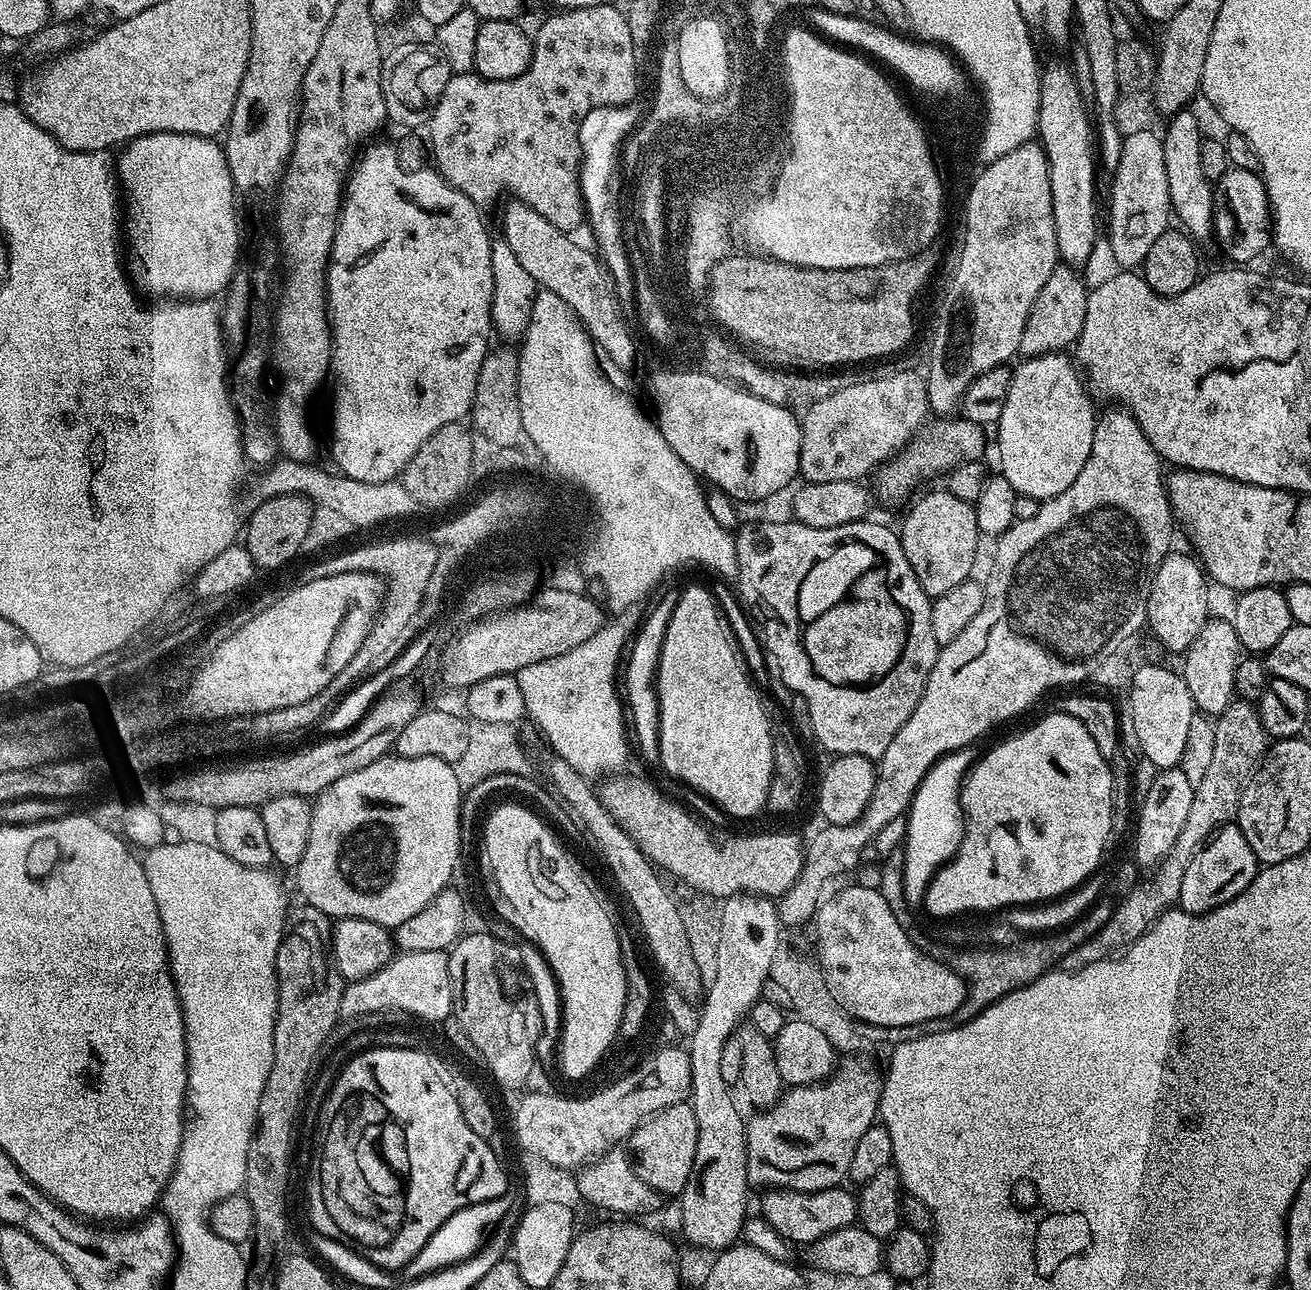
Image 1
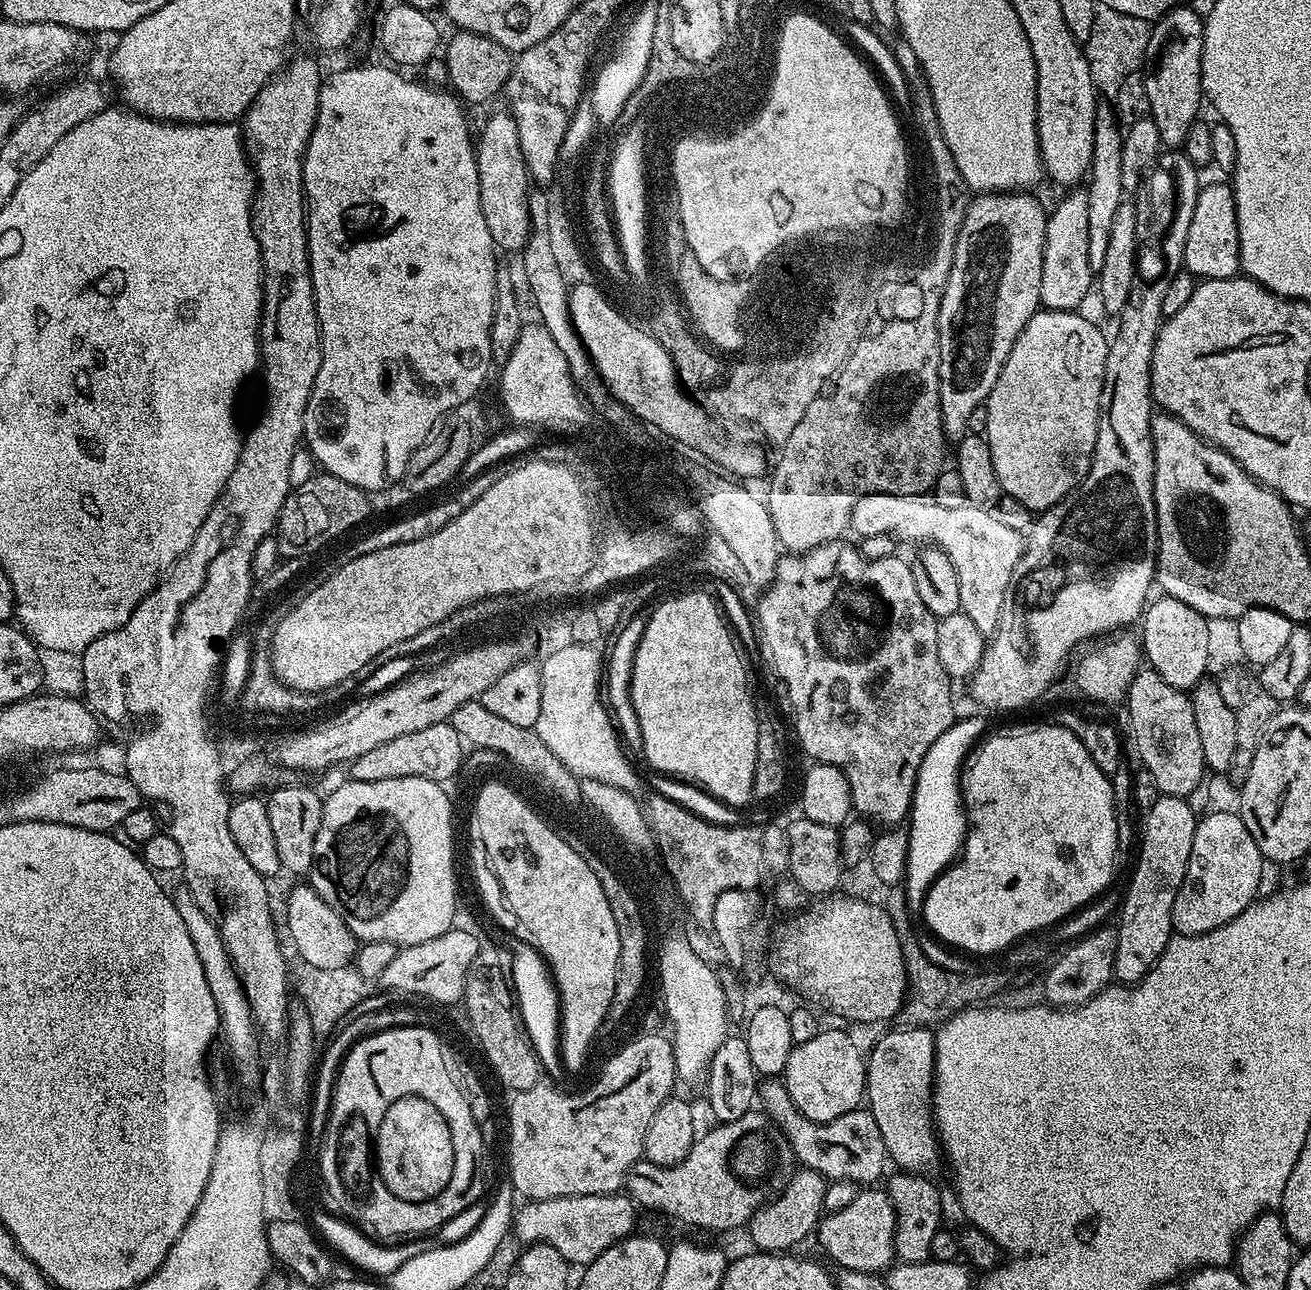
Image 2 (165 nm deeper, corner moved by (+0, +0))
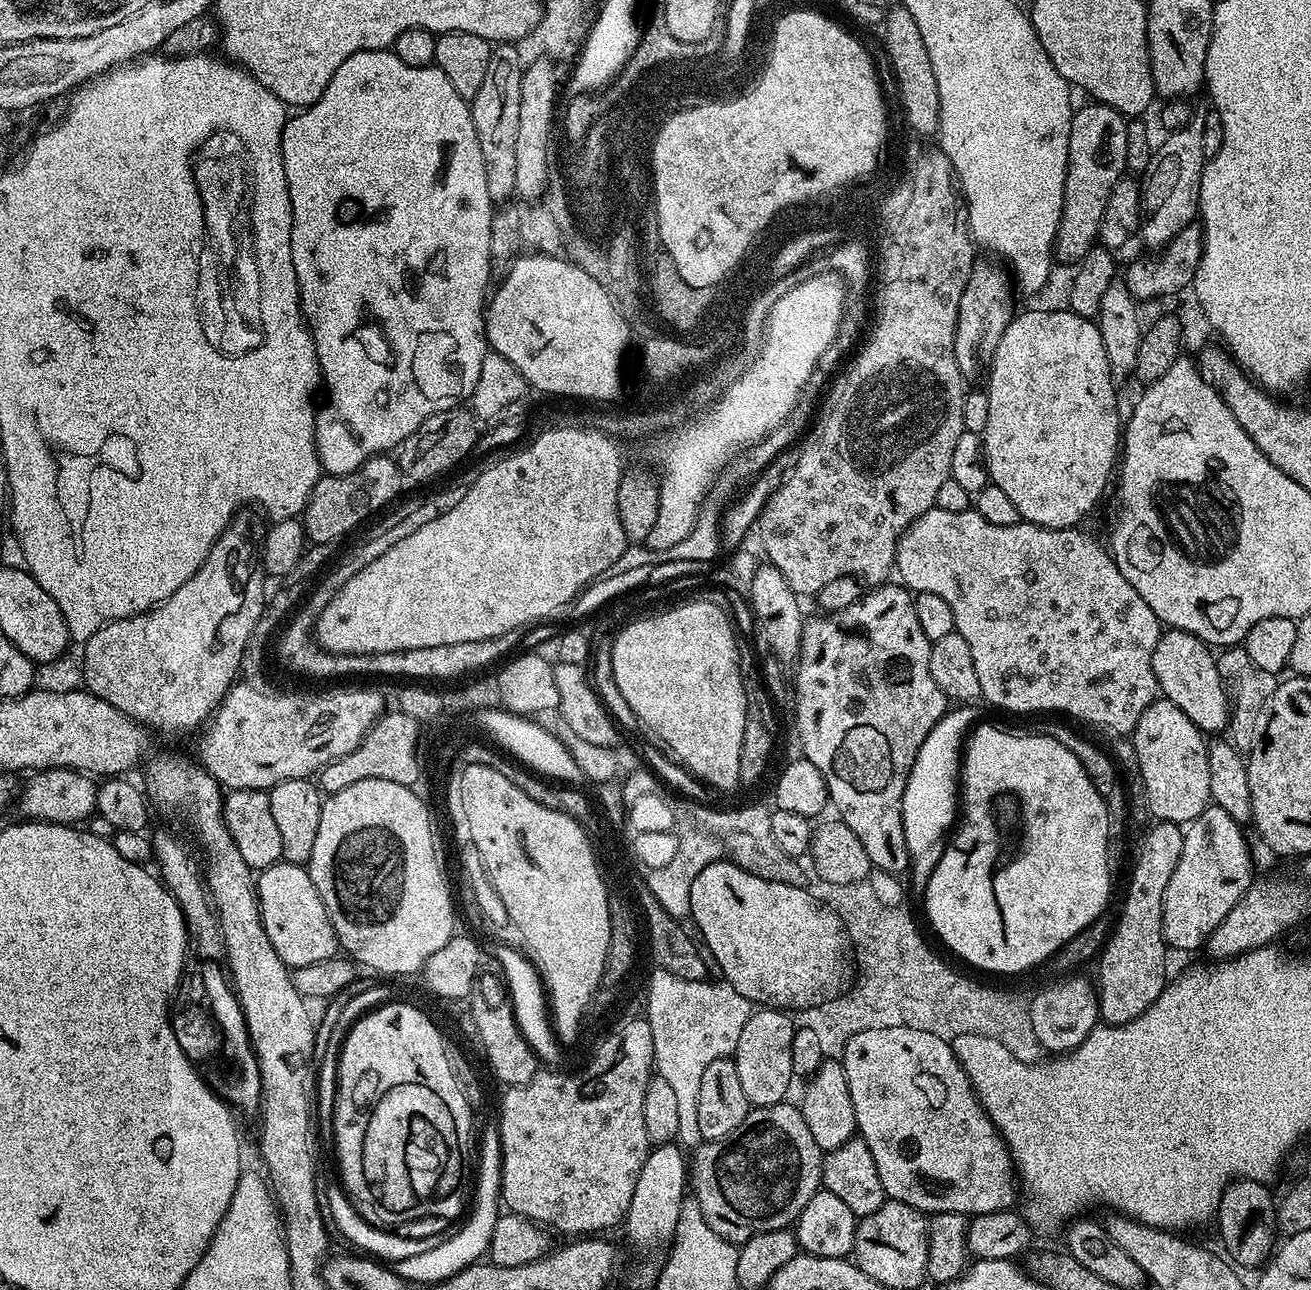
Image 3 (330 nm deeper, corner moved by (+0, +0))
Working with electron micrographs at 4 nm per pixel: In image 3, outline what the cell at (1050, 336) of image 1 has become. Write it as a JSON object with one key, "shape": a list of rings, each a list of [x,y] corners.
{"shape":[[[1084,102],[1072,113],[1070,126],[1070,146],[1068,147],[1068,169],[1064,183],[1062,198],[1062,218],[1058,222],[1058,234],[1054,245],[1054,256],[1057,261],[1065,260],[1069,266],[1075,265],[1097,243],[1102,213],[1106,211],[1106,201],[1109,200],[1114,186],[1119,180],[1125,179],[1128,163],[1126,162],[1126,134],[1128,120],[1118,110],[1099,102]]]}

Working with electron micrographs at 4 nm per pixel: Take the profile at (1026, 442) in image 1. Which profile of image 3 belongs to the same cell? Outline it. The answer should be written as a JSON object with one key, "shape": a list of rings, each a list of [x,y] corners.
{"shape":[[[1071,310],[1064,312],[1024,312],[1013,315],[1006,326],[1006,334],[998,338],[998,346],[992,355],[992,363],[986,373],[986,391],[990,398],[990,418],[986,418],[986,430],[982,434],[984,462],[988,466],[988,478],[1009,496],[1018,506],[1021,521],[1037,524],[1039,528],[1075,528],[1083,516],[1088,516],[1096,508],[1096,503],[1105,496],[1118,464],[1118,453],[1122,448],[1122,412],[1116,405],[1117,381],[1110,374],[1110,362],[1106,362],[1106,346],[1102,346],[1100,326],[1095,319],[1079,316]]]}

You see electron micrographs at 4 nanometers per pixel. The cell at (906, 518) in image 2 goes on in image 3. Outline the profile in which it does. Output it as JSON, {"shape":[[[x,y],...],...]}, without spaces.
{"shape":[[[934,507],[922,514],[900,535],[896,544],[895,571],[900,572],[899,583],[913,593],[925,592],[938,594],[942,602],[950,606],[954,614],[956,633],[966,638],[966,646],[970,646],[970,658],[974,662],[974,671],[978,674],[980,696],[988,699],[996,708],[1005,708],[1008,712],[1065,712],[1076,720],[1085,720],[1088,724],[1097,724],[1100,728],[1109,728],[1112,732],[1130,734],[1138,726],[1138,718],[1151,704],[1158,699],[1156,675],[1152,659],[1154,646],[1158,646],[1162,625],[1160,620],[1146,606],[1142,594],[1126,582],[1126,578],[1118,570],[1116,561],[1112,559],[1109,549],[1104,548],[1088,532],[1080,532],[1075,528],[1039,528],[1037,524],[1021,522],[1014,526],[994,526],[994,522],[986,522],[975,510],[967,512],[951,512]]]}

